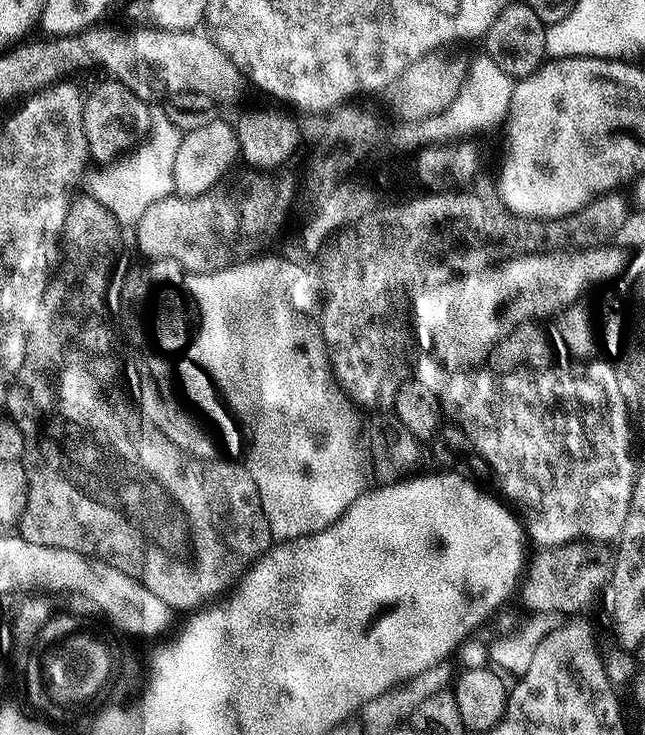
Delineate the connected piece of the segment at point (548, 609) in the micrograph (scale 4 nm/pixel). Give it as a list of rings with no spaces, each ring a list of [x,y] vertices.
[[[580,542],[559,544],[556,548],[540,548],[537,556],[527,561],[522,573],[522,583],[518,588],[518,596],[524,599],[528,612],[580,614],[592,599],[601,595],[602,589],[608,583],[609,565],[598,553],[588,552]]]

